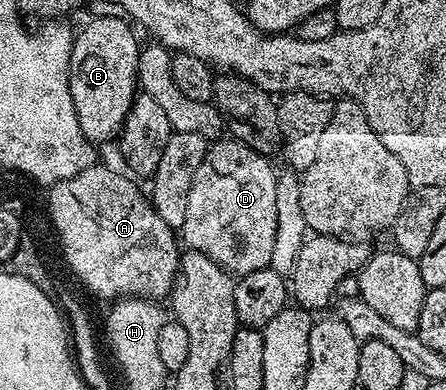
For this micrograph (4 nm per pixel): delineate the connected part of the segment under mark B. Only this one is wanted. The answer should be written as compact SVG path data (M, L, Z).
M124 16L93 17L82 27L73 39L73 50L69 60L69 90L71 103L75 103L75 115L86 141L109 141L120 134L127 111L134 97L139 92L137 84L137 68L141 49L137 45L137 37L133 34L134 26Z

